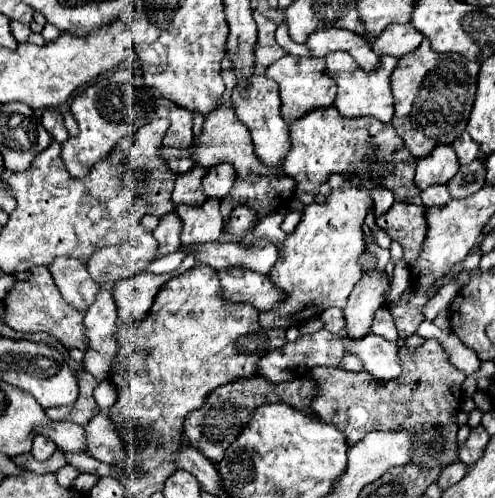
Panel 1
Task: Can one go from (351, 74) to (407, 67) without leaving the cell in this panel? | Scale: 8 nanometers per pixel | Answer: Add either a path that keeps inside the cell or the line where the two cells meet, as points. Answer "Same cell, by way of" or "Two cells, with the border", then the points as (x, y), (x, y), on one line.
Two cells, with the border (391, 123), (394, 115), (394, 97), (391, 89), (391, 77), (394, 73), (394, 68), (396, 68), (396, 66), (398, 65), (398, 59)

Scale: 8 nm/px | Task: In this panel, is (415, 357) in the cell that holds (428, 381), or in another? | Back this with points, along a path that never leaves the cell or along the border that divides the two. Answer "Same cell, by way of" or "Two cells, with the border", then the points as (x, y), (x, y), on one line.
Same cell, by way of (427, 367)

